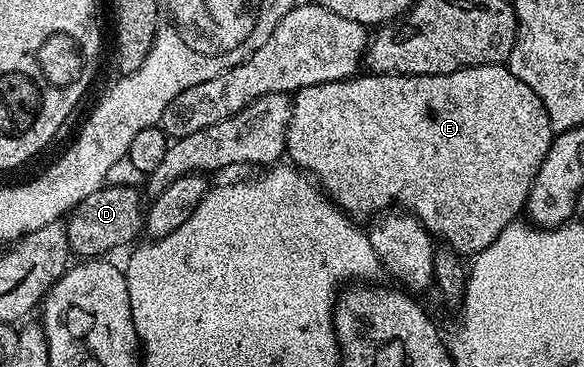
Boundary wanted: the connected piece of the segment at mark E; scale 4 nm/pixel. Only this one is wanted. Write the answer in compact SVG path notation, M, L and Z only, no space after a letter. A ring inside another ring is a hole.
M505 64L468 66L450 74L365 72L360 76L344 78L342 82L324 82L318 86L303 86L292 95L291 101L293 111L285 141L285 154L288 161L296 169L303 170L316 179L321 189L350 218L361 220L360 218L371 217L370 219L372 219L374 216L388 211L392 207L389 205L394 202L397 205L394 207L414 214L434 239L450 246L456 254L462 256L476 256L479 252L483 252L483 248L487 248L487 244L491 244L495 240L495 236L499 236L499 232L503 232L503 228L507 228L507 224L518 221L519 215L525 209L525 201L529 199L531 184L535 184L535 176L547 156L547 148L555 137L555 132L551 128L547 116L547 108L543 108L543 100L539 100L539 96L535 96L535 92L531 92L531 88L527 88L527 84L523 84L523 80L519 80L519 76L511 73L508 65Z

